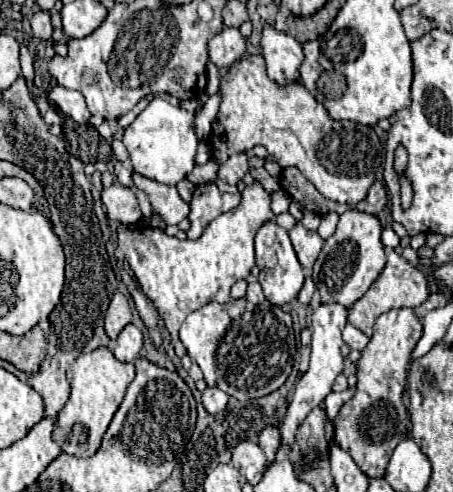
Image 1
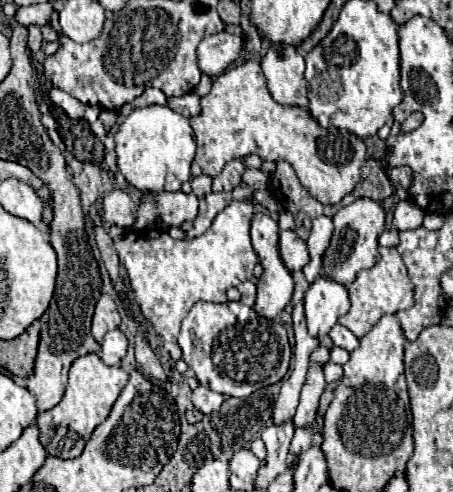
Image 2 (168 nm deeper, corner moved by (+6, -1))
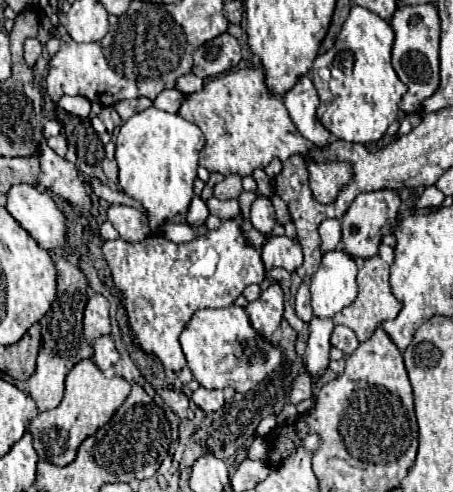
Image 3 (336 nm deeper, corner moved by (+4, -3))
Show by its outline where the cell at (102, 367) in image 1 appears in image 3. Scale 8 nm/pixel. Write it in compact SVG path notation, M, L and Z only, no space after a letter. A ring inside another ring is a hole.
M92 360L78 362L66 376L66 392L60 406L48 412L40 412L28 428L34 436L34 448L40 460L48 460L56 466L70 464L76 458L78 446L112 418L128 394L130 384L122 376L106 378Z

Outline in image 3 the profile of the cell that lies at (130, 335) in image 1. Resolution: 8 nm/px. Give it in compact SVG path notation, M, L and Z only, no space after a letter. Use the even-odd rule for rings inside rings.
M102 336L94 342L94 358L92 360L96 362L96 366L100 370L108 370L120 360L120 352L116 350L112 336Z

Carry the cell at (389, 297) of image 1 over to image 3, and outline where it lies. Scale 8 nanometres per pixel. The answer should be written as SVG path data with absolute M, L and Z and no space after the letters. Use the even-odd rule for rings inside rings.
M380 244L380 252L374 258L360 262L360 266L358 266L358 298L350 306L346 306L340 312L340 316L336 314L332 318L334 324L344 324L344 326L352 328L360 342L366 342L374 334L378 324L382 324L384 320L396 318L396 314L402 310L402 304L398 304L396 296L390 290L388 278L390 278L392 262L394 262L394 250L386 244Z

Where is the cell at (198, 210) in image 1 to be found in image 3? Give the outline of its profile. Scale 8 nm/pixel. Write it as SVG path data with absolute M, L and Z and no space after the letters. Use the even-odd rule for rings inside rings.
M210 198L206 202L210 214L218 216L220 220L228 220L228 218L234 218L236 214L240 214L240 206L238 206L238 200L218 200L218 198Z

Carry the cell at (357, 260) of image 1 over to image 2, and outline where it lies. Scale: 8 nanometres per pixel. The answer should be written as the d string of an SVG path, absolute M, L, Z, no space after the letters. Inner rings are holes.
M358 198L334 214L334 226L334 236L324 256L324 274L332 274L336 282L344 282L344 286L348 286L360 270L372 268L378 262L378 236L386 228L386 212L380 202Z

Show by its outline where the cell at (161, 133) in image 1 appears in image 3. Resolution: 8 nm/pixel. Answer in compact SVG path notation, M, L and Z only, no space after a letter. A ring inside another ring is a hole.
M148 108L120 128L116 138L118 182L122 190L142 202L148 210L152 228L162 226L166 220L182 214L192 200L192 184L196 180L198 152L204 144L200 128L178 114L168 114L158 108Z

